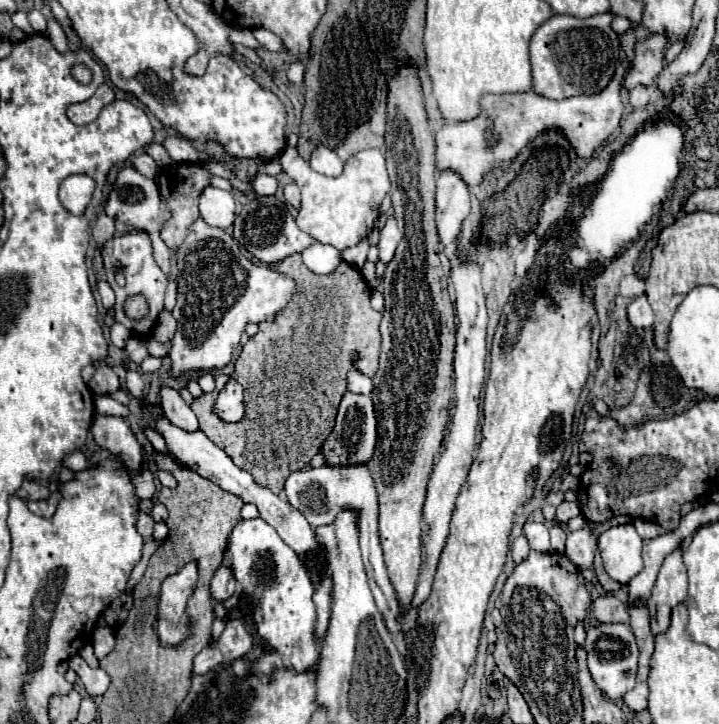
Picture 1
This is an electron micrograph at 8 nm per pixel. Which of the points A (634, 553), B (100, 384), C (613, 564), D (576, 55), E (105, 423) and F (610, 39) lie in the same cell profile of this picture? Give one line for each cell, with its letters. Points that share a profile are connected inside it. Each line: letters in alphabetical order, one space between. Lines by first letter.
A C
B
D F
E

